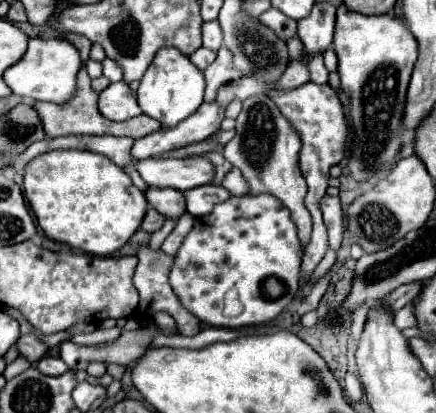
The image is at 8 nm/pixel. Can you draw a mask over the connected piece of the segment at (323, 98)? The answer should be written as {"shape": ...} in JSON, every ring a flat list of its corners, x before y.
{"shape":[[306,82,300,88,288,90,288,92,278,92,278,90,268,90,268,96,276,102,276,106,280,108,282,116,292,124,292,128,298,132,300,140,302,140,302,150,300,150,300,170,302,176,306,178,308,184,308,194,306,194,306,208,312,214,314,220,314,230,312,230,312,238,308,248,304,250,302,256,302,280,310,278,312,270,316,268,316,264,324,258,326,250,328,250,328,238,326,238,326,226,322,220,322,212,320,212,320,200,326,194,328,188,328,178,330,178,330,168,334,164,340,164,346,156,346,142,348,142,348,122,344,116,344,106,338,98,338,94,328,86,320,86,314,82]]}

